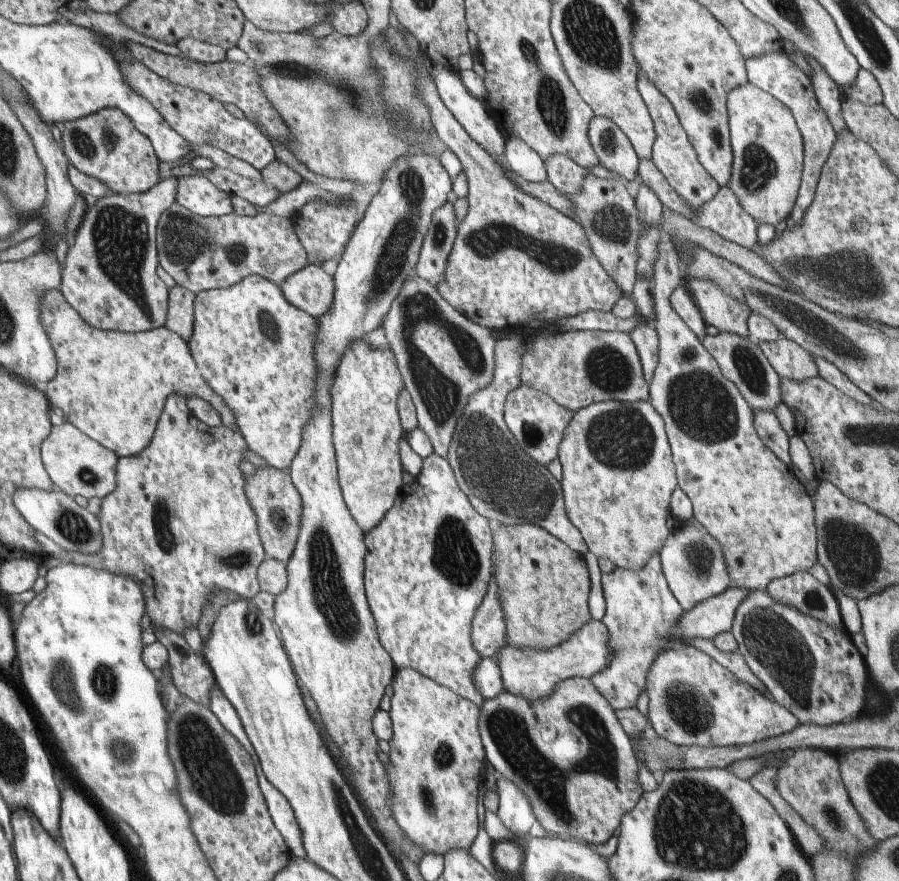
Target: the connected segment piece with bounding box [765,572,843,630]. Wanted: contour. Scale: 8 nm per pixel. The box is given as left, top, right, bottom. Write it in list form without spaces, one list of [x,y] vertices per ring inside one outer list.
[[[809,572],[773,578],[765,589],[777,604],[791,606],[797,612],[811,616],[831,628],[839,626],[839,630],[843,629],[832,589],[817,581]]]

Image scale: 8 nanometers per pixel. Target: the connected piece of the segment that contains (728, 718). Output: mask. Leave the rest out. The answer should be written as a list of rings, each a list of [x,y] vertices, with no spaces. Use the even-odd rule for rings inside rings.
[[[675,646],[660,651],[651,662],[645,678],[647,719],[657,737],[681,747],[727,748],[767,740],[787,734],[798,725],[796,718],[775,701],[767,700],[747,682],[737,680],[733,674],[719,666],[716,660],[695,646]]]

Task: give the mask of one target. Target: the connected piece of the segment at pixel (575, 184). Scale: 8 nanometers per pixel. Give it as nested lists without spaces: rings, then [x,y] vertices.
[[[551,154],[545,160],[544,169],[546,178],[551,186],[554,186],[565,195],[575,194],[583,186],[583,178],[588,175],[585,168],[577,166],[569,158],[561,154]]]

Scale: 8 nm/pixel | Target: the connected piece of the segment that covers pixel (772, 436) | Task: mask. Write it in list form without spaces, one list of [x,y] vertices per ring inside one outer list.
[[[752,410],[752,413],[753,426],[761,442],[763,442],[783,464],[786,464],[788,467],[791,466],[789,452],[787,451],[789,450],[789,440],[787,434],[783,432],[783,428],[779,426],[779,422],[777,422],[777,418],[775,418],[773,412],[769,412],[769,410]]]

